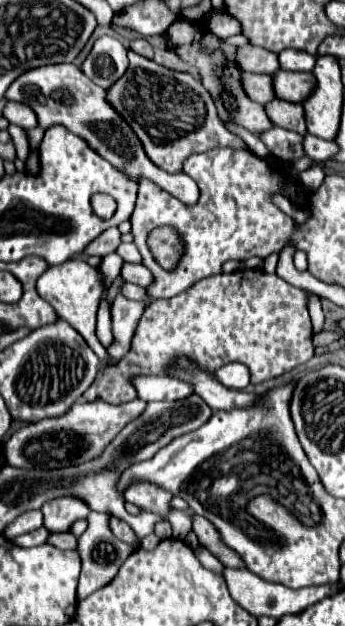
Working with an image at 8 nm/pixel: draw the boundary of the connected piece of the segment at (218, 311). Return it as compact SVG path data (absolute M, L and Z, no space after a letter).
M235 270L231 274L217 274L203 278L195 282L185 292L169 298L169 300L157 300L151 302L135 330L131 350L125 354L117 368L101 368L97 372L97 380L89 392L85 392L85 400L105 400L111 404L123 404L133 398L137 398L135 388L131 386L133 374L165 374L163 368L171 358L177 356L189 356L191 360L197 360L205 370L217 370L229 362L241 362L249 366L251 370L251 382L259 384L263 380L281 376L289 370L293 370L299 364L305 364L313 356L313 330L309 322L307 312L309 292L295 288L281 280L277 274L265 274L265 270Z

